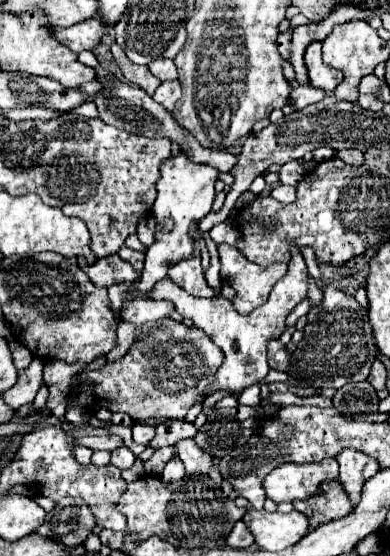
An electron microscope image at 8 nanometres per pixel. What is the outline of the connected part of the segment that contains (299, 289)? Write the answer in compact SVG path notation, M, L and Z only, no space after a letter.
M297 244L289 246L291 250L291 262L289 262L289 274L285 274L285 278L281 278L271 294L269 300L265 304L261 304L259 308L255 308L251 314L243 316L233 308L233 302L223 298L223 296L215 296L215 298L195 298L191 294L187 294L183 288L179 288L177 284L169 282L161 282L157 288L153 288L153 298L169 298L175 304L175 310L183 316L189 318L199 330L203 330L211 342L215 342L225 360L219 366L215 380L205 388L205 396L219 392L219 390L229 390L229 392L241 392L247 386L259 384L265 380L269 366L267 366L267 340L269 338L279 338L281 332L285 330L285 318L287 314L307 296L307 266L305 260L301 256L301 250Z

